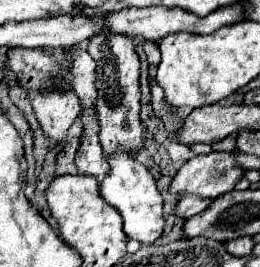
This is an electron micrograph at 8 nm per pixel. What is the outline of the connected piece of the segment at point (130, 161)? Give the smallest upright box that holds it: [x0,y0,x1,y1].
[99,148,163,244]

